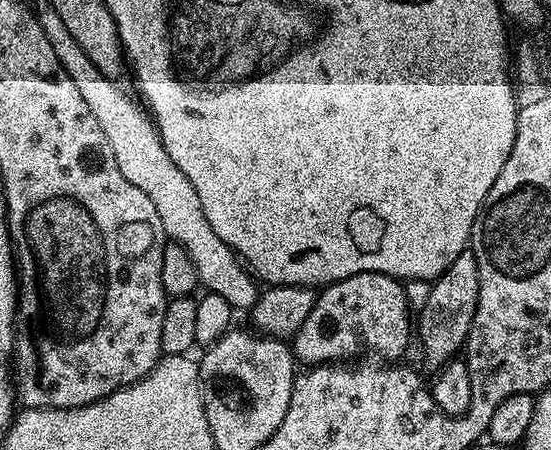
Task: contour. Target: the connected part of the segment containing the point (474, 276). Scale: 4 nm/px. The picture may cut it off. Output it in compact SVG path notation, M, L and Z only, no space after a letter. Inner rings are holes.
M469 249L462 251L460 257L456 257L456 261L452 261L448 269L444 269L439 279L430 283L428 301L424 301L416 315L416 339L417 342L418 339L422 342L422 351L434 369L450 362L465 348L466 339L472 329L481 284L476 257Z

